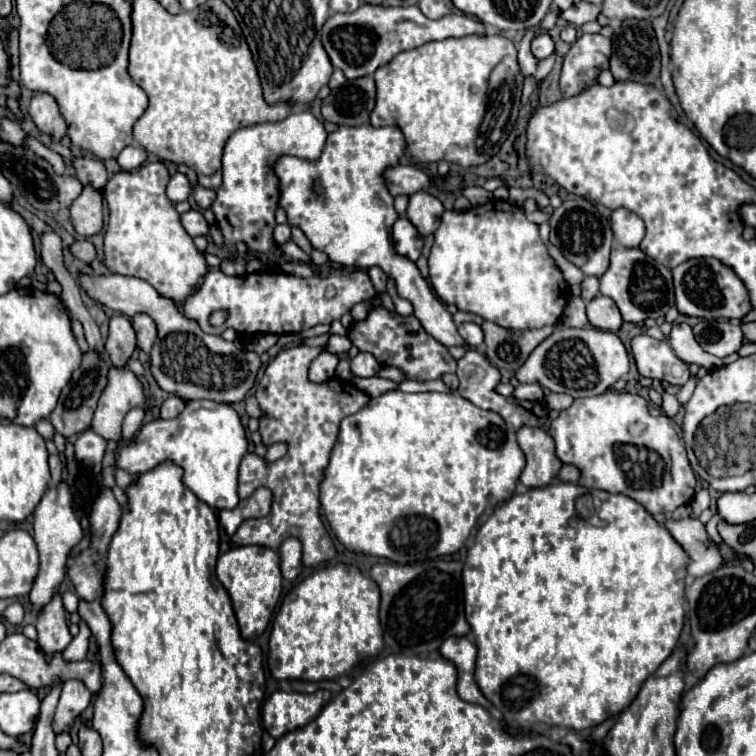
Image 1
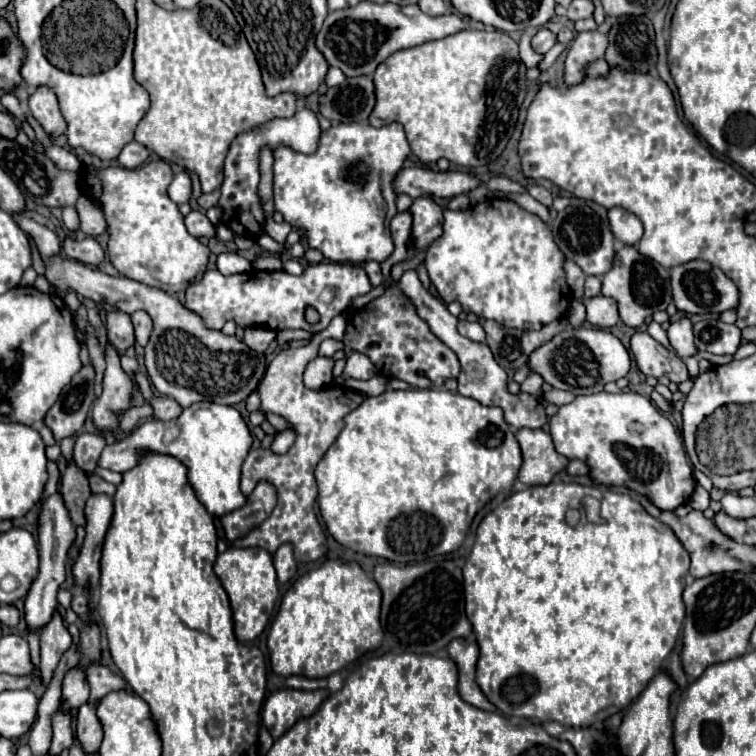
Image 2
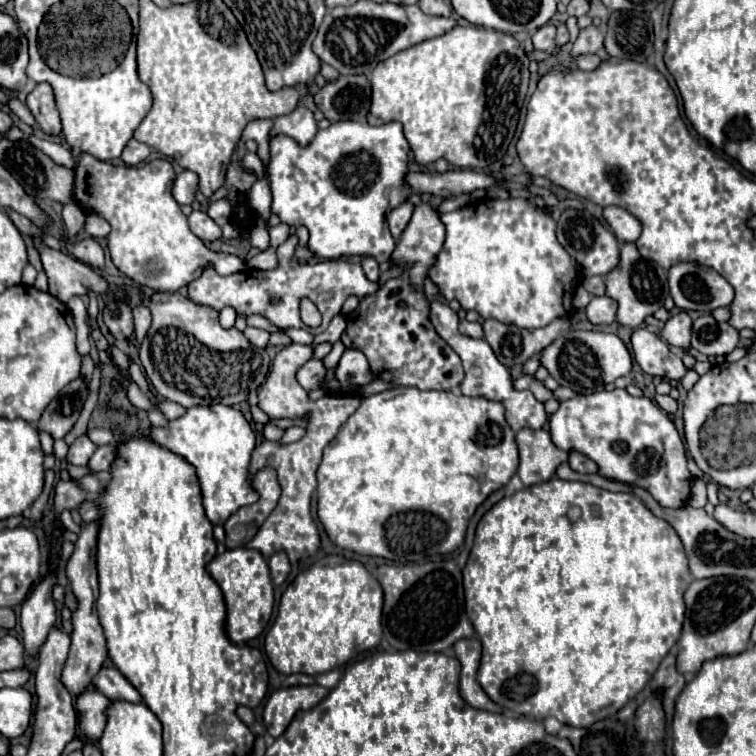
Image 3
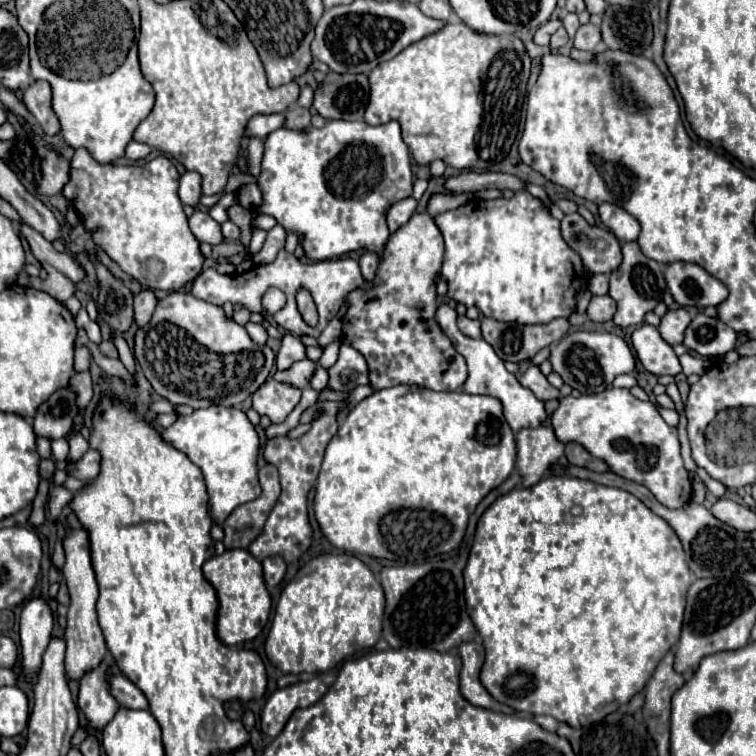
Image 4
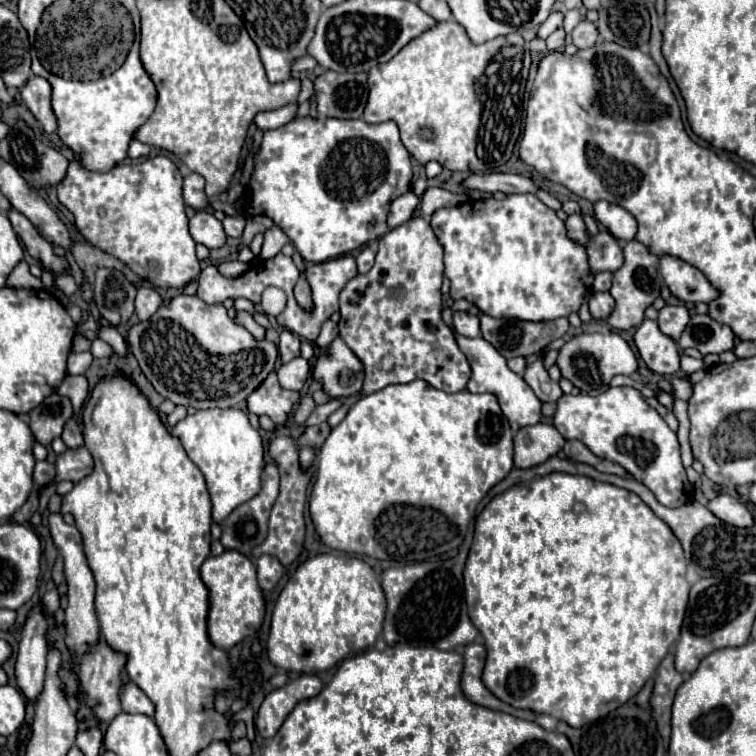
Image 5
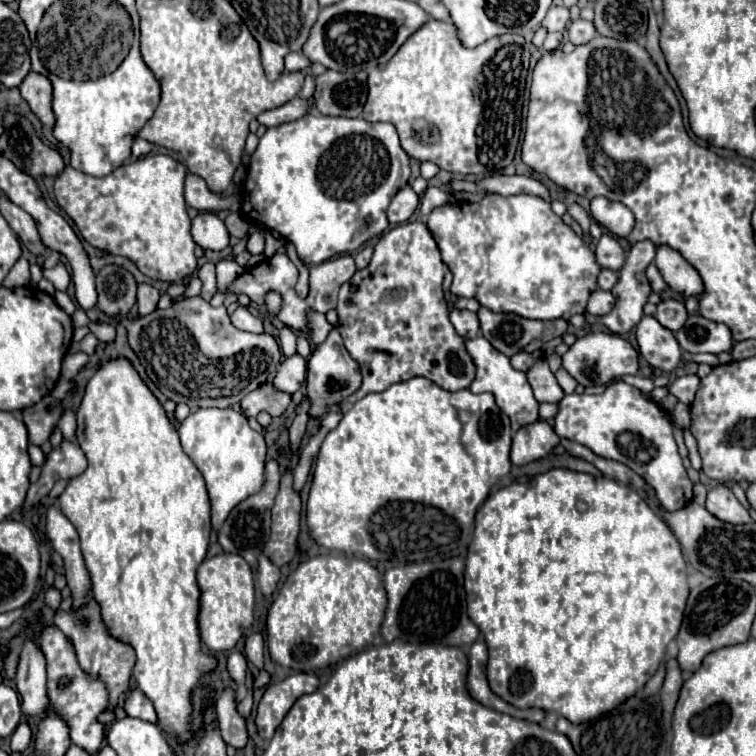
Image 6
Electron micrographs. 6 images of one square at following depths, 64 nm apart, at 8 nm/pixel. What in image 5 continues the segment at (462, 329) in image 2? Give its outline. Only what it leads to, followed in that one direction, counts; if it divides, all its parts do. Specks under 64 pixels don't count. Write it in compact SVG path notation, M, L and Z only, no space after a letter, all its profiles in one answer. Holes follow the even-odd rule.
M454 312L454 328L462 336L478 338L480 336L480 318L478 316L468 316L466 312Z

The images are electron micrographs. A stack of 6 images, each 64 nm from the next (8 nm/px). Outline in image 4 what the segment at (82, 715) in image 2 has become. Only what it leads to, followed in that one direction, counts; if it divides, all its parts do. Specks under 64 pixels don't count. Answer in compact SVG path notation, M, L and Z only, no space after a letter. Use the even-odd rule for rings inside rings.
M102 662L96 672L88 672L80 680L80 692L78 692L78 708L84 712L84 718L88 722L88 728L96 734L102 732L102 728L112 720L116 714L116 708L120 706L112 694L108 692L108 684L104 682L104 674L108 670L108 664Z

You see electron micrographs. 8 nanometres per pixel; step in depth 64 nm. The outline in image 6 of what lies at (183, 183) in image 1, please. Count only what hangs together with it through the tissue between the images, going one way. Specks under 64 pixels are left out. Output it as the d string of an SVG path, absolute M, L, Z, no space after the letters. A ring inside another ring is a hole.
M188 174L186 176L184 198L186 198L188 206L192 206L192 208L196 208L200 212L218 212L218 210L238 212L240 206L242 206L242 200L238 196L222 198L222 196L210 192L206 182L196 174Z

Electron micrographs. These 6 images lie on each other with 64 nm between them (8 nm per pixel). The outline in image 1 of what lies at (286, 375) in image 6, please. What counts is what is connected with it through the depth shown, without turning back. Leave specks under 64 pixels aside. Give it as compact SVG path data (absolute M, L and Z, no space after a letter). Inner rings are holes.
M322 352L312 364L310 364L310 380L316 380L316 382L324 382L324 380L330 380L334 378L334 370L338 366L340 358L332 352Z

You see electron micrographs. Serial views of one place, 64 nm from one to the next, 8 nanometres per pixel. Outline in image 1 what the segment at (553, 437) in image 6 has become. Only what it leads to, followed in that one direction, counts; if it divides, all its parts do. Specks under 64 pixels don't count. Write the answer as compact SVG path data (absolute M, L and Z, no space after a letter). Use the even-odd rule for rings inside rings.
M522 426L518 430L518 444L526 454L526 466L520 474L520 482L528 488L548 486L562 468L562 462L554 454L552 436L542 428Z

